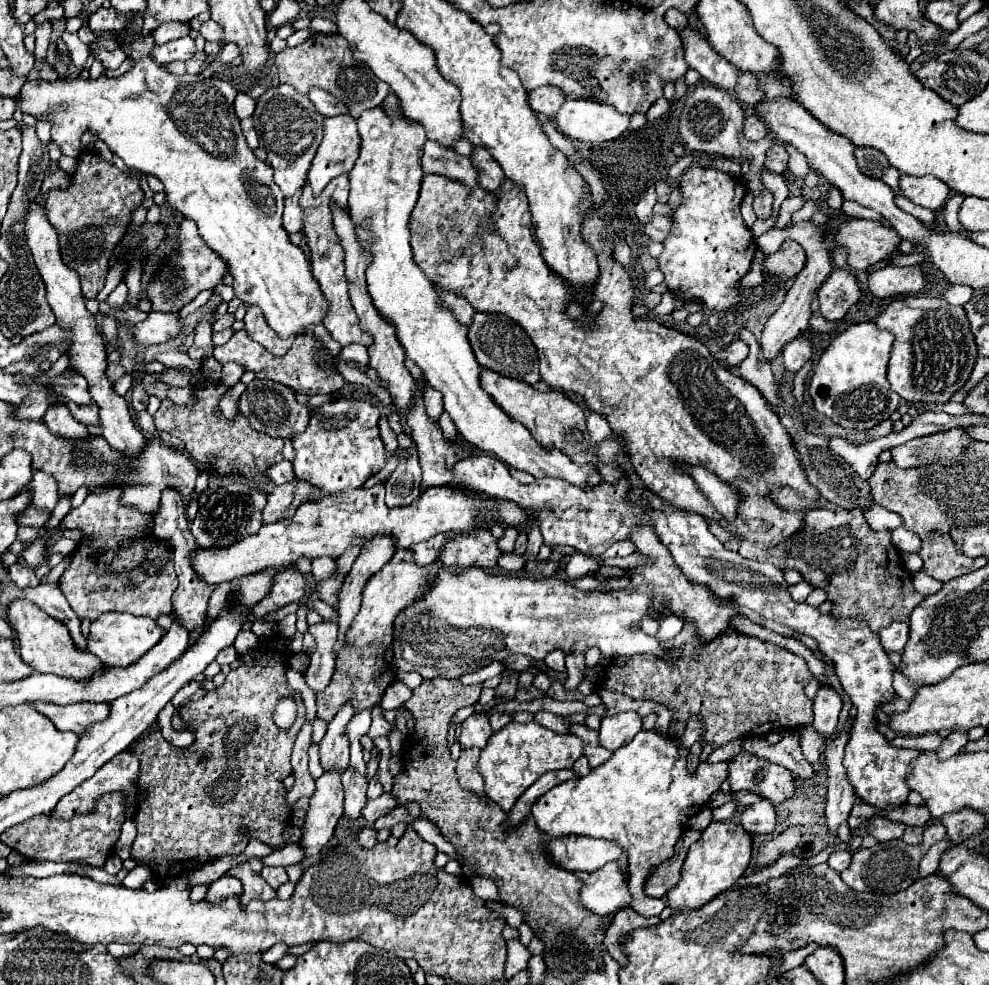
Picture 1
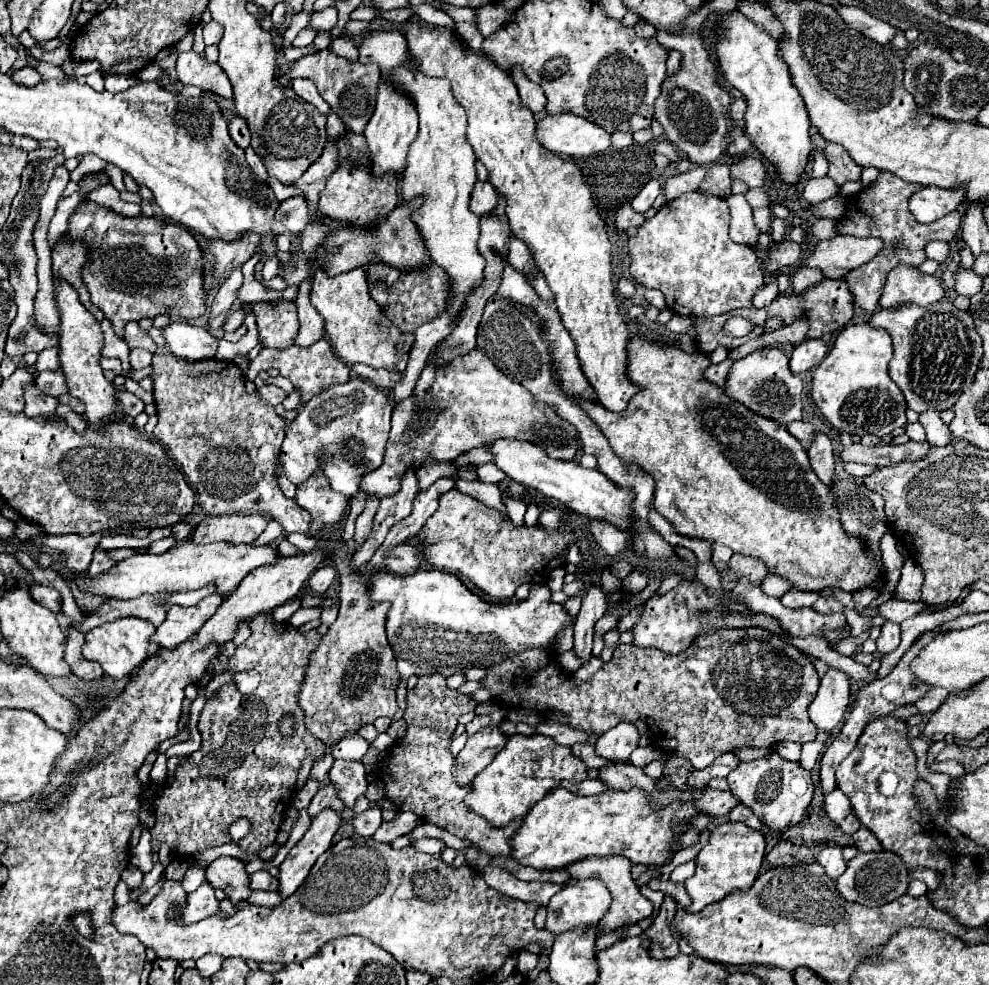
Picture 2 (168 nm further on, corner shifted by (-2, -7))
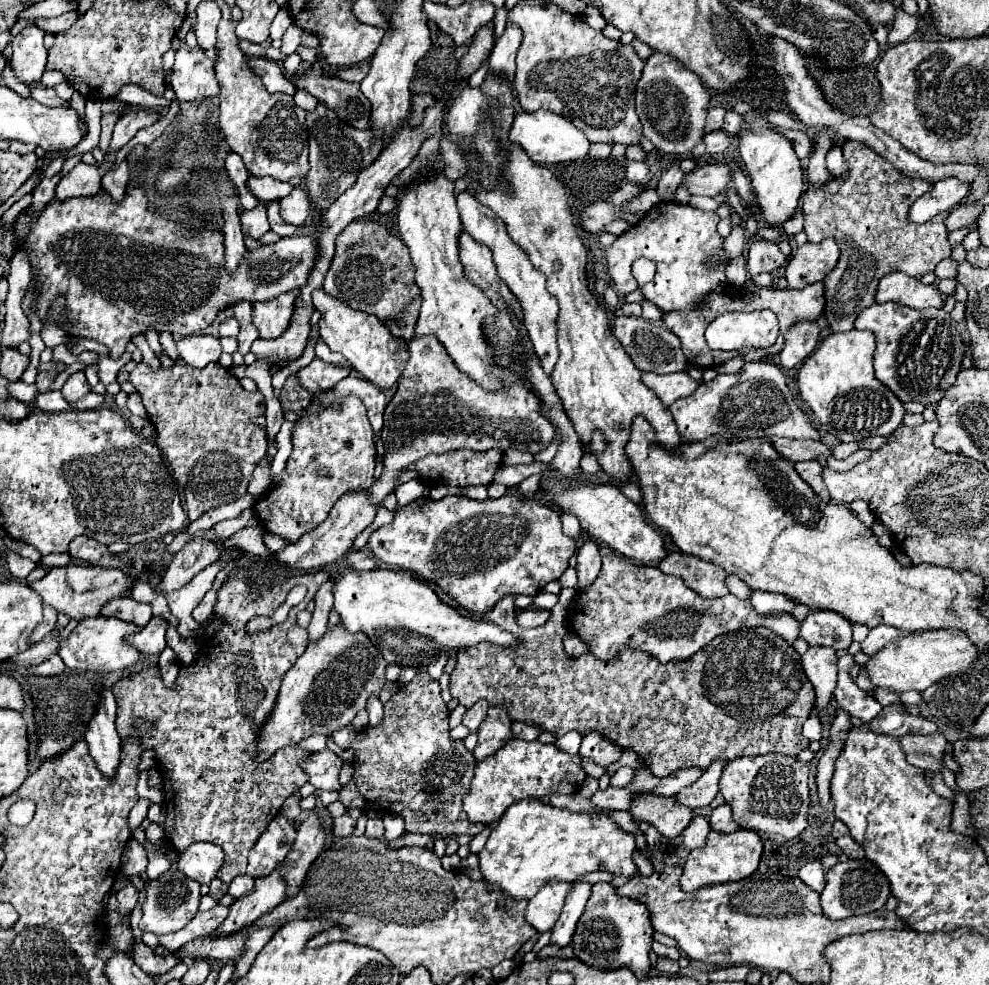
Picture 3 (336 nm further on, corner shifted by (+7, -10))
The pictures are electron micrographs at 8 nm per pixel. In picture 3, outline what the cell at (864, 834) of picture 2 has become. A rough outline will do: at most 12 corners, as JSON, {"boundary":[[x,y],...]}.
{"boundary":[[849,835],[835,841],[849,859],[863,859],[859,847]]}

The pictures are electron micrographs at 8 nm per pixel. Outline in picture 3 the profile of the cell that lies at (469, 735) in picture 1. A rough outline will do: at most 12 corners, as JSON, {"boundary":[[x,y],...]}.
{"boundary":[[477,701],[467,709],[463,725],[475,733],[487,717],[489,703]]}

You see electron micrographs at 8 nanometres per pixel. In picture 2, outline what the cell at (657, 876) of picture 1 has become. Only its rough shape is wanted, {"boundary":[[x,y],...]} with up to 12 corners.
{"boundary":[[664,898],[654,924],[646,930],[654,958],[678,954],[672,934],[674,900]]}

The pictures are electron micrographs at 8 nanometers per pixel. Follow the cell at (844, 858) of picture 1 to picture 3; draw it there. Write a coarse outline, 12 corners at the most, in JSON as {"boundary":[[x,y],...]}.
{"boundary":[[821,859],[807,861],[799,877],[811,889],[825,887],[827,869]]}

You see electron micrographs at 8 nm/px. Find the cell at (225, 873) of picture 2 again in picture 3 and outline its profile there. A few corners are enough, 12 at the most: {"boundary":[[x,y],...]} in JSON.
{"boundary":[[193,843],[177,867],[209,885],[223,867],[223,849]]}

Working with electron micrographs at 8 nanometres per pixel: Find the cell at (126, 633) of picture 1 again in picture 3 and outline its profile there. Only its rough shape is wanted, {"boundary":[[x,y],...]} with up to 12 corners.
{"boundary":[[83,619],[59,657],[69,669],[113,673],[141,653],[125,639],[141,627]]}

